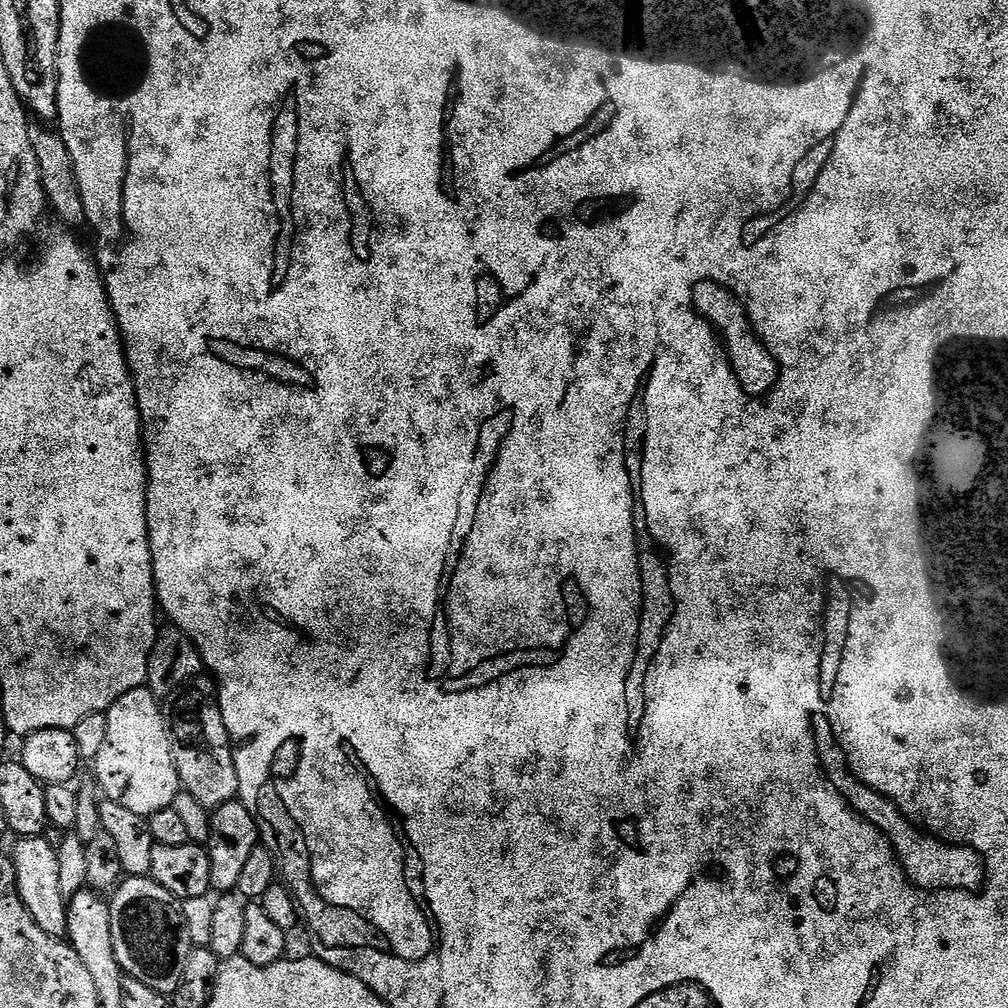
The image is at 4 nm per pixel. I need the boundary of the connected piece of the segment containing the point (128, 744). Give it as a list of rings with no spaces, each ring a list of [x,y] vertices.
[[[147,686],[122,694],[118,702],[108,707],[106,743],[94,762],[94,778],[100,783],[103,795],[145,818],[163,808],[173,807],[176,796],[182,791],[180,775],[172,758],[174,741],[170,724],[160,704]]]

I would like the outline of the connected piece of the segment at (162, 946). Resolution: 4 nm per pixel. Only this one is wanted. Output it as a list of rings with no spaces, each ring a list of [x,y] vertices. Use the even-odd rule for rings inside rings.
[[[146,876],[121,879],[110,896],[110,932],[121,972],[150,986],[150,990],[165,994],[178,990],[193,944],[181,901],[170,890]]]

